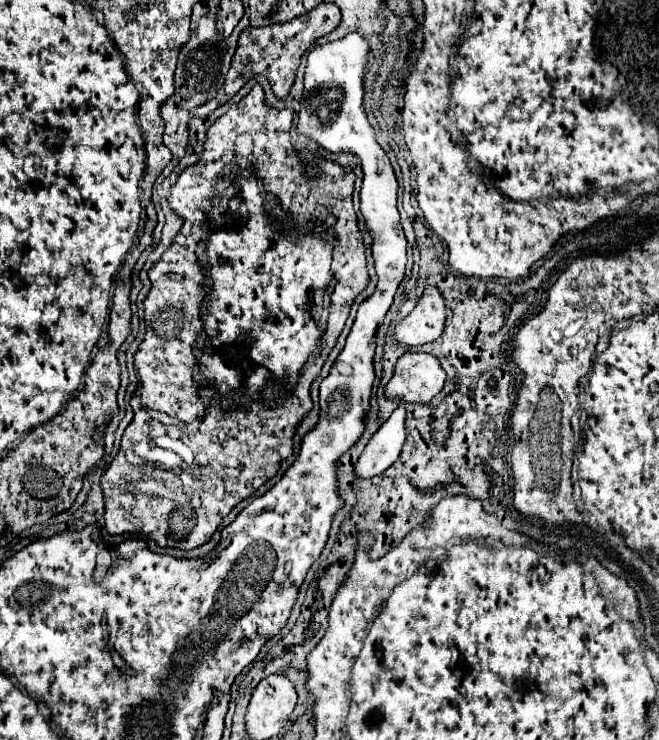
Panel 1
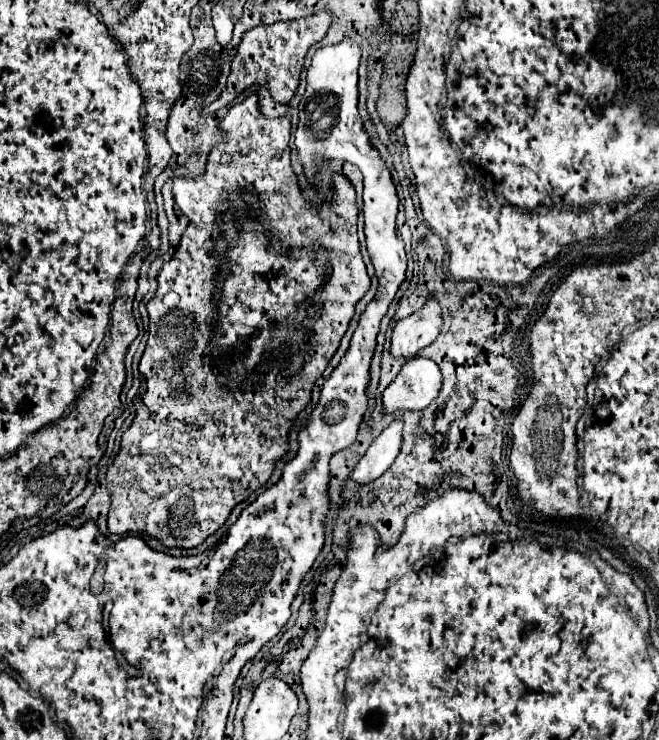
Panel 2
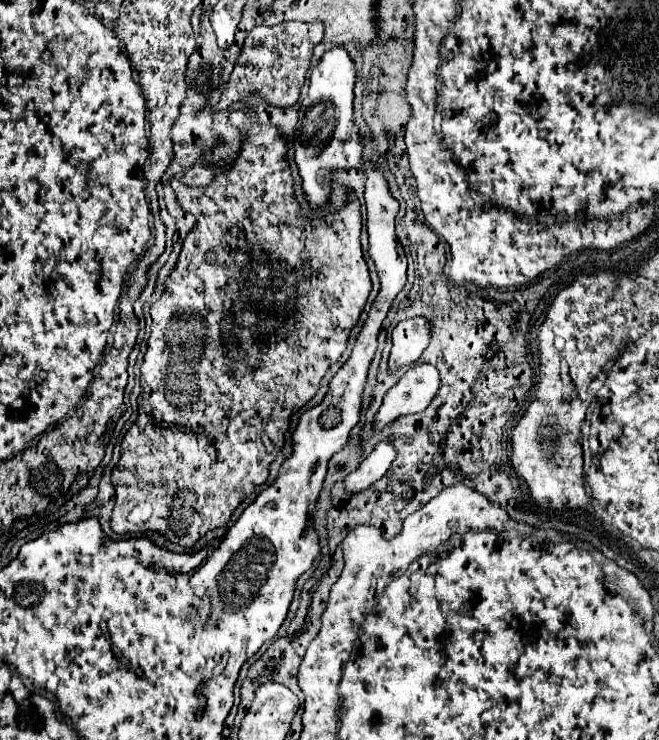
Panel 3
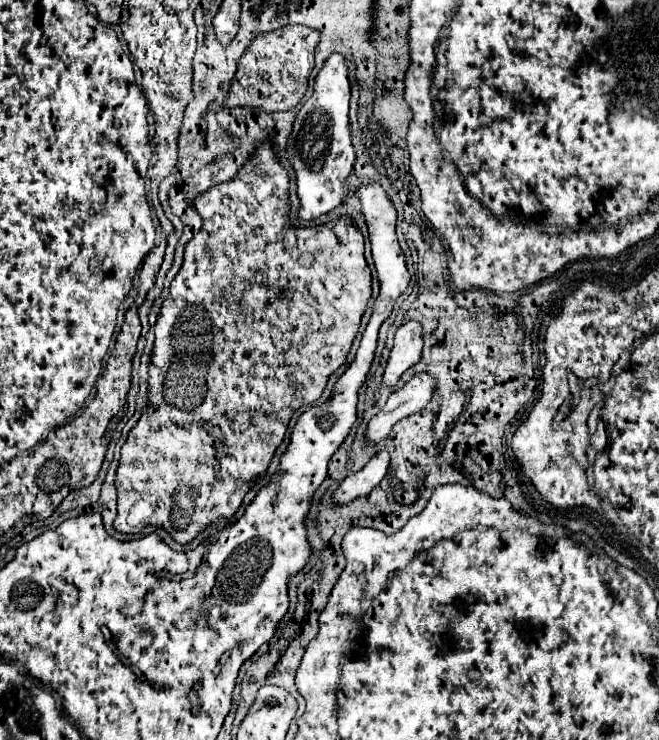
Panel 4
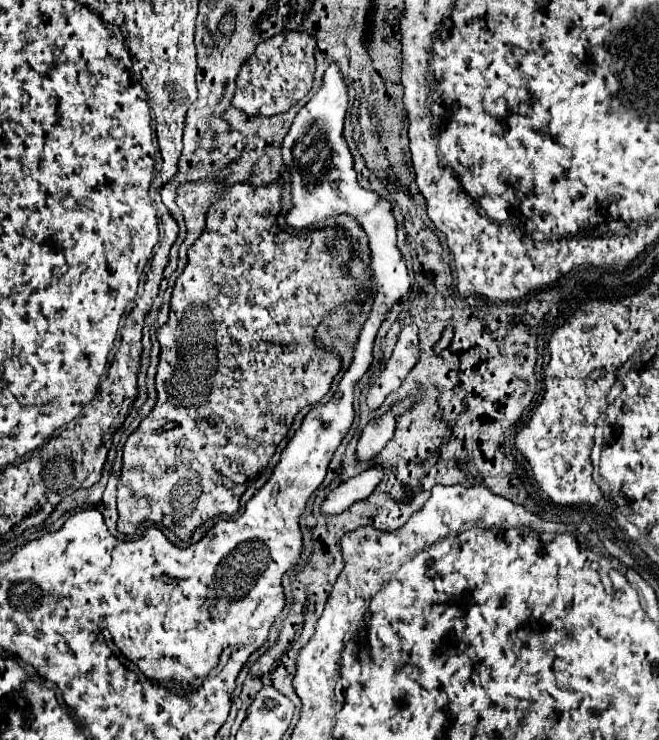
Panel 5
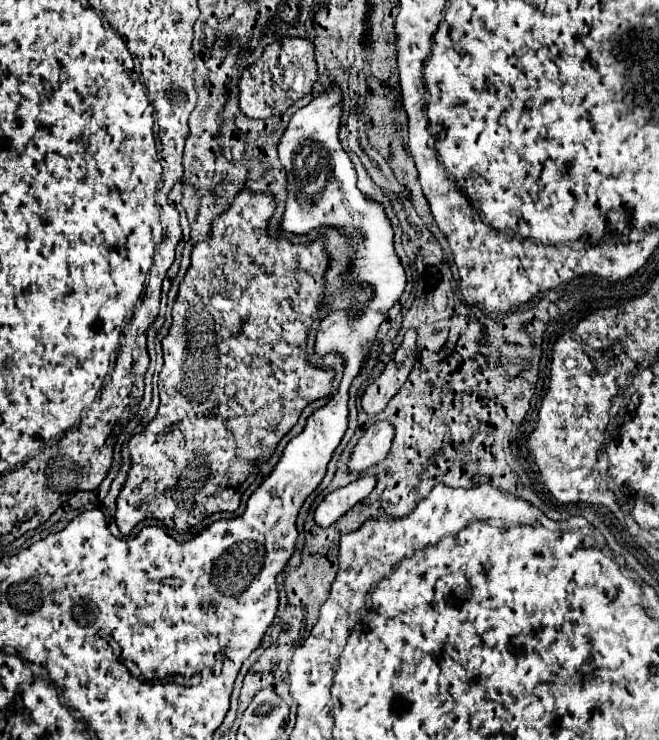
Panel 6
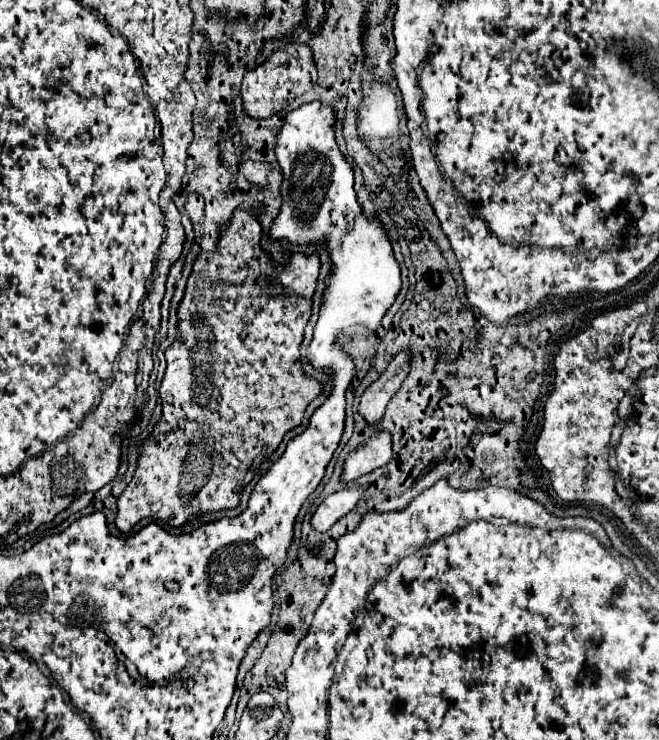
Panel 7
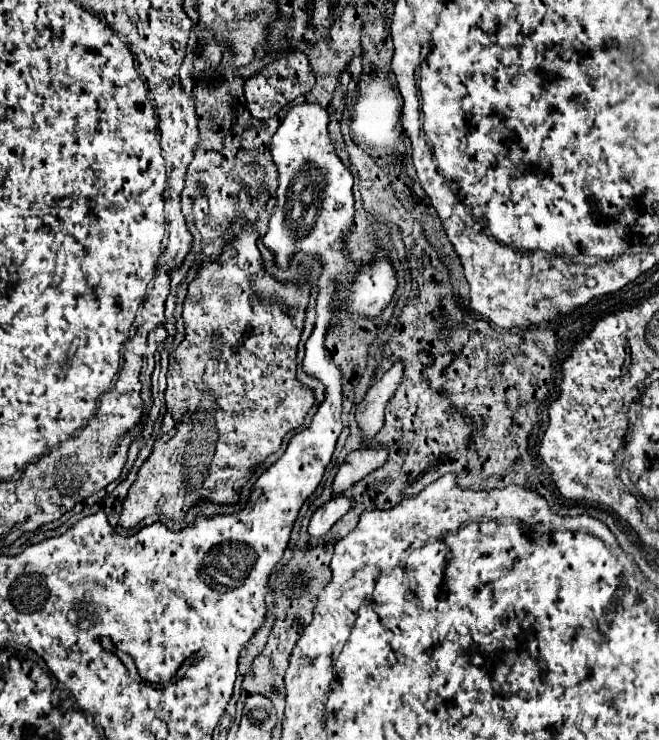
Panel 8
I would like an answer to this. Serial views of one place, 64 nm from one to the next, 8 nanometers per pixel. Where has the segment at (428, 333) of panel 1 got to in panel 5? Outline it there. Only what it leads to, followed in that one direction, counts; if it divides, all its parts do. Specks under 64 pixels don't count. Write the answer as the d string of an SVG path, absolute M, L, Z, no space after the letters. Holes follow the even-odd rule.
M408 324L400 330L398 342L394 346L390 360L386 362L386 368L382 370L382 374L378 376L378 380L374 382L374 386L368 392L366 402L368 402L370 410L376 410L384 402L384 398L402 384L406 374L418 362L418 354L420 354L418 350L420 350L420 346L418 346L418 326Z

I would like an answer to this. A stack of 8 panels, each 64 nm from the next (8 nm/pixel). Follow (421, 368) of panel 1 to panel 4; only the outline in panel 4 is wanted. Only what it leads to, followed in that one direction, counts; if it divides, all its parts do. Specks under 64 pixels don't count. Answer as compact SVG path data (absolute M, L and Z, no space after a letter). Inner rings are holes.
M416 372L402 388L394 390L386 402L386 406L368 422L366 438L368 444L378 444L386 438L392 426L410 416L420 412L432 398L436 388L436 378L428 372Z

